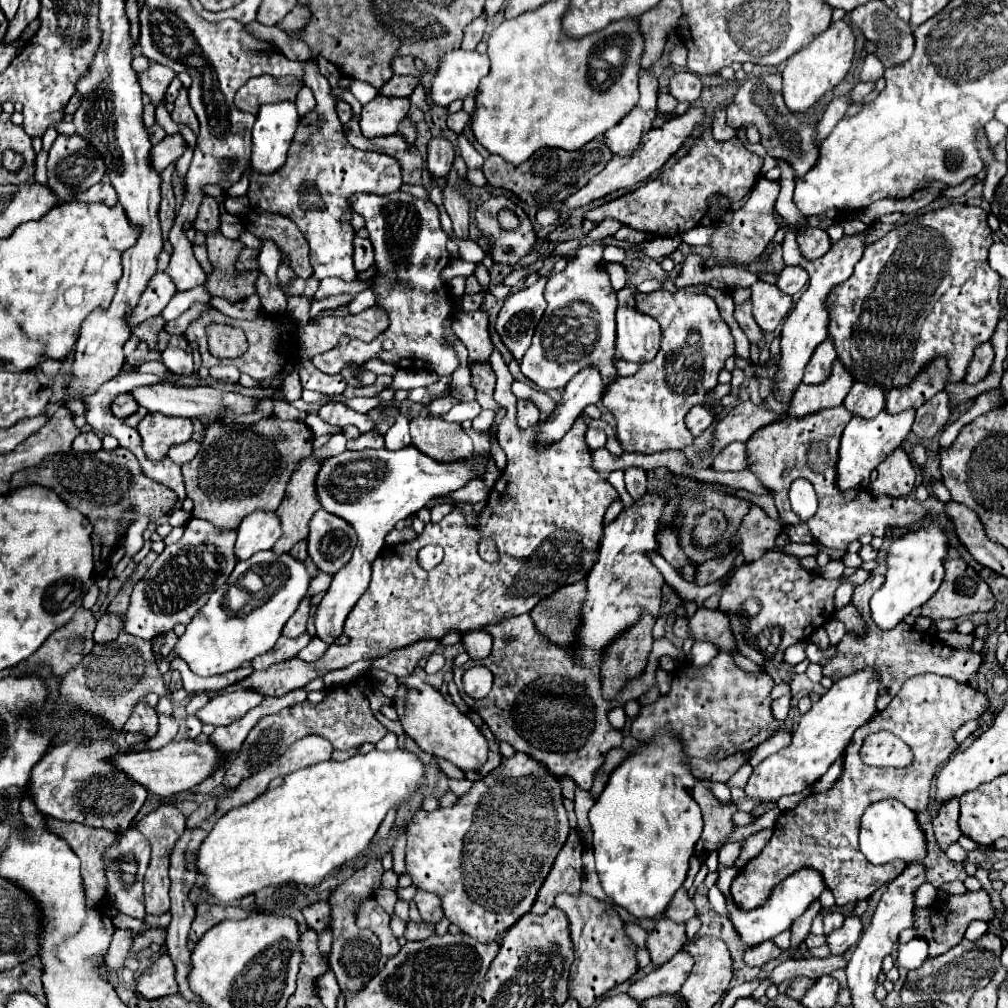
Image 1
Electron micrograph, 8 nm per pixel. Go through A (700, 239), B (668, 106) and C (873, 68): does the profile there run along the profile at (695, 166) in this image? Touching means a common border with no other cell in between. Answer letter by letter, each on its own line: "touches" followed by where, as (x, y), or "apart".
A: touches (690, 229)
B: apart
C: apart

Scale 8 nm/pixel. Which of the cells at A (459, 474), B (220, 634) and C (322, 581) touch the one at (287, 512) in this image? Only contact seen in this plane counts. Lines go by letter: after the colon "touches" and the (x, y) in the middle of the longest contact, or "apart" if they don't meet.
A: touches (314, 485)
B: touches (280, 554)
C: apart

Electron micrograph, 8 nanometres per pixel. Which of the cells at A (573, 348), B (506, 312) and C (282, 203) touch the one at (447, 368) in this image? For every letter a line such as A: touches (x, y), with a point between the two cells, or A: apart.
A: apart
B: apart
C: touches (369, 192)

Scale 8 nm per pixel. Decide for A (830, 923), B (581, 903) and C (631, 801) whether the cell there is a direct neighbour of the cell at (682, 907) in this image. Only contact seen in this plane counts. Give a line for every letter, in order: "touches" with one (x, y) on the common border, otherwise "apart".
A: apart
B: apart
C: touches (671, 900)

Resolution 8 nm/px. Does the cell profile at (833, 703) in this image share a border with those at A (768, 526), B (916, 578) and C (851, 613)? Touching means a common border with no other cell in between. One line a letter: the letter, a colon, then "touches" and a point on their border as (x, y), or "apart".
A: apart
B: apart
C: apart

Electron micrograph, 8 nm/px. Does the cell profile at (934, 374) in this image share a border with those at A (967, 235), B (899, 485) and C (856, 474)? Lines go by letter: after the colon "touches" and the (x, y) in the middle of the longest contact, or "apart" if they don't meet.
A: touches (922, 371)
B: apart
C: touches (898, 412)

